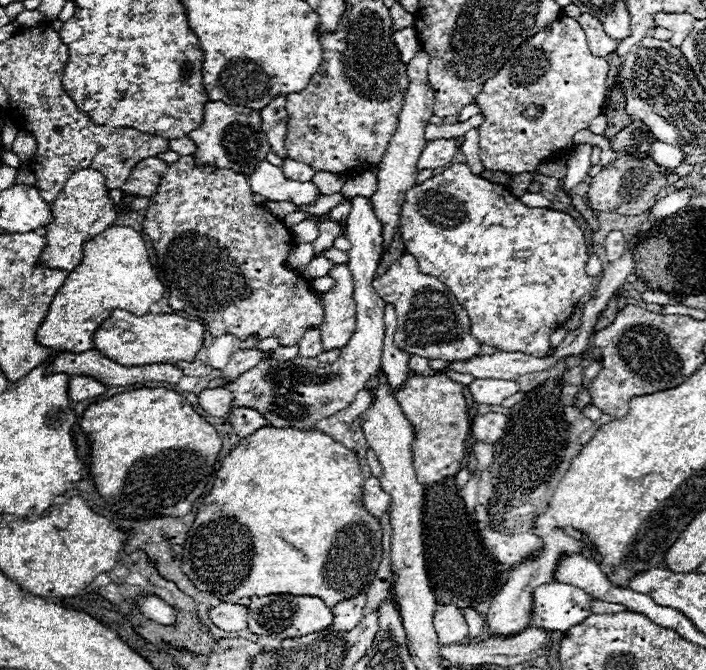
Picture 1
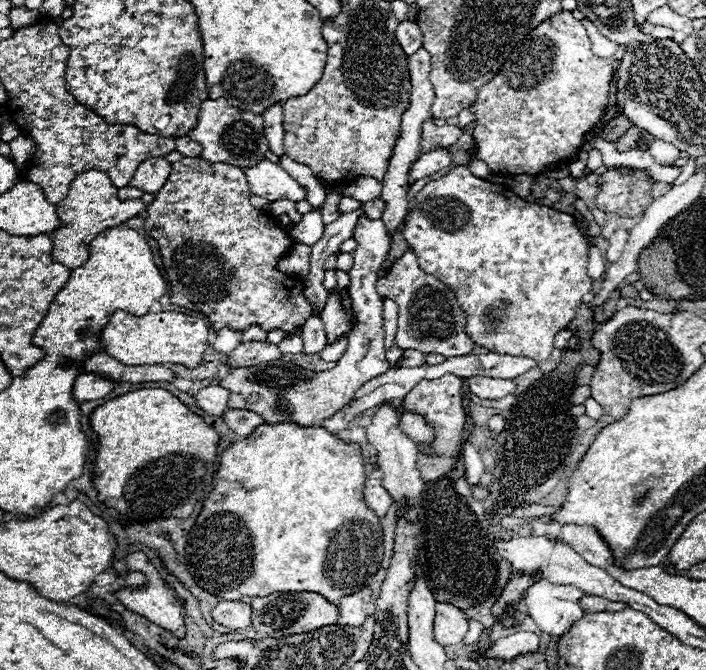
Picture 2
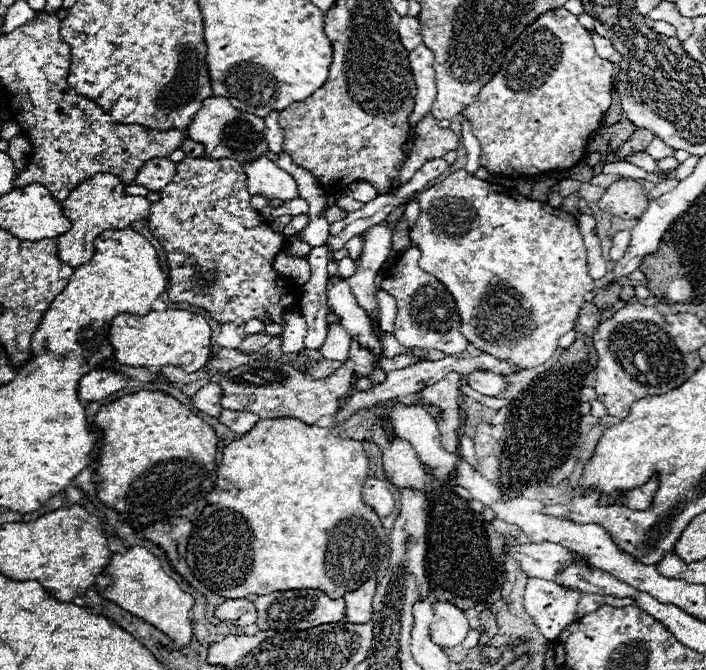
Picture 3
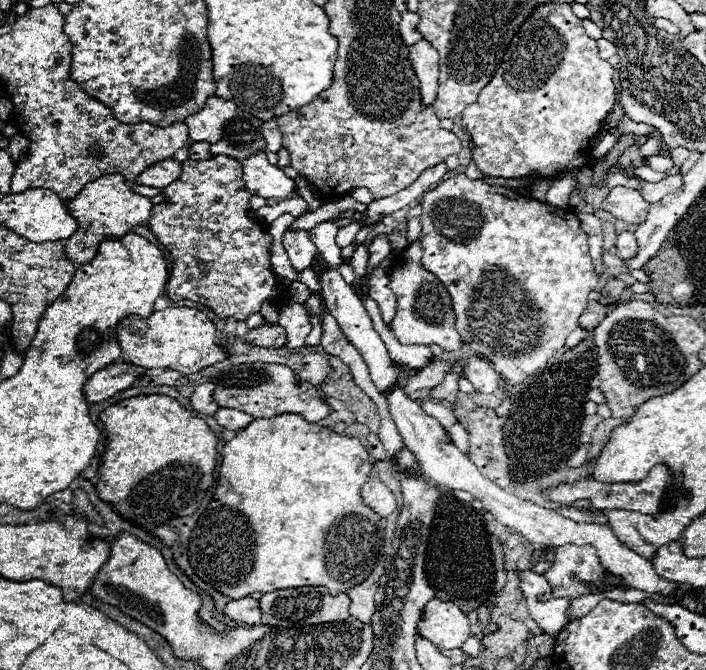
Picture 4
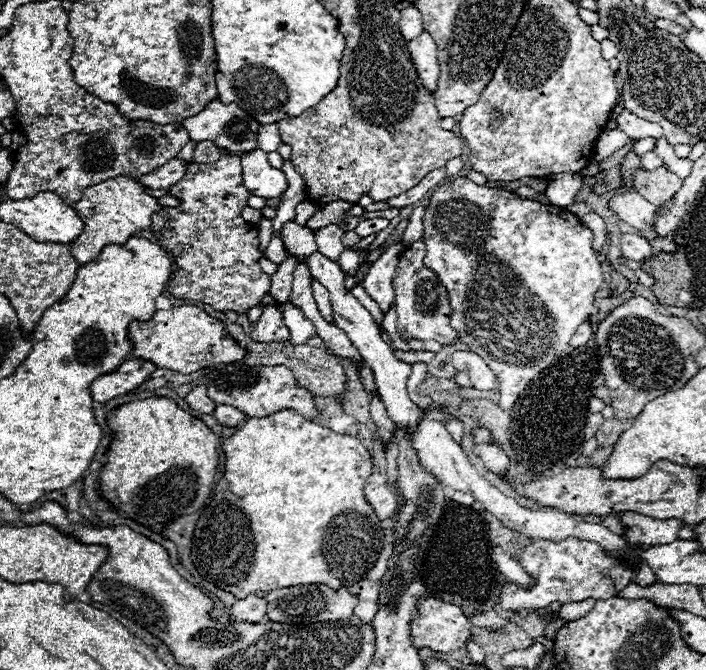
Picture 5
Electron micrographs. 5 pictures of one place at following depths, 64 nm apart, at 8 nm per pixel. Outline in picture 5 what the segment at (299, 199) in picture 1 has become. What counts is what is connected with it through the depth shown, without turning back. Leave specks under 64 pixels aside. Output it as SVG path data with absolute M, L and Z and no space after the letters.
M254 150L240 158L242 158L244 184L250 190L250 194L260 198L280 198L286 192L288 180L284 178L282 170L272 168L268 164L266 152Z

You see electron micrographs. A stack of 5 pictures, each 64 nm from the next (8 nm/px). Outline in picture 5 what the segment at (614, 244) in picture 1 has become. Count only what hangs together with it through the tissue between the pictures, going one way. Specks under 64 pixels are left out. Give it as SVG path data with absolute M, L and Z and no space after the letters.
M622 234L620 236L620 248L622 248L622 256L628 260L634 260L634 262L642 260L644 256L654 256L648 240L644 240L638 234Z

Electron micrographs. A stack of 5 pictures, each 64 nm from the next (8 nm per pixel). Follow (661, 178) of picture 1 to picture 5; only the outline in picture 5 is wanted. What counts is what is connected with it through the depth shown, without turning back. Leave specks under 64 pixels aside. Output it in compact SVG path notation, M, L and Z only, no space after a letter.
M618 190L616 196L608 202L608 208L618 214L618 218L636 230L642 232L642 236L652 238L654 232L650 230L650 222L654 218L654 204L644 200L636 190Z

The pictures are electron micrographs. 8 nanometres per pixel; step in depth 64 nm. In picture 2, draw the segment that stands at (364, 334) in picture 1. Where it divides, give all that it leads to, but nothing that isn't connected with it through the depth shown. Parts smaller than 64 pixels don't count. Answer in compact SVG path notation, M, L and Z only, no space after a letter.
M362 214L354 226L352 238L358 242L358 246L352 252L354 266L350 268L350 296L354 304L352 308L356 310L358 318L352 332L348 334L344 356L336 362L332 370L324 372L312 372L284 360L270 360L254 368L238 368L226 378L218 380L218 386L230 390L230 408L252 410L270 424L294 422L304 426L318 426L322 420L330 418L334 412L350 404L362 384L370 382L374 376L380 376L390 368L384 356L382 298L378 296L374 286L378 280L376 274L390 250L390 236L382 220L370 220L366 214Z

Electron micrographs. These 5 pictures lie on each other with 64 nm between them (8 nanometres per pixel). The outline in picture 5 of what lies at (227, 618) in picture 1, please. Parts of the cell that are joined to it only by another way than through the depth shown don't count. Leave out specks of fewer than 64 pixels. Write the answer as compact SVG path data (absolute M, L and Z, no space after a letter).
M250 594L248 598L236 600L236 602L230 606L230 614L232 614L236 620L240 620L240 622L258 624L258 622L262 622L264 616L266 616L266 600Z

